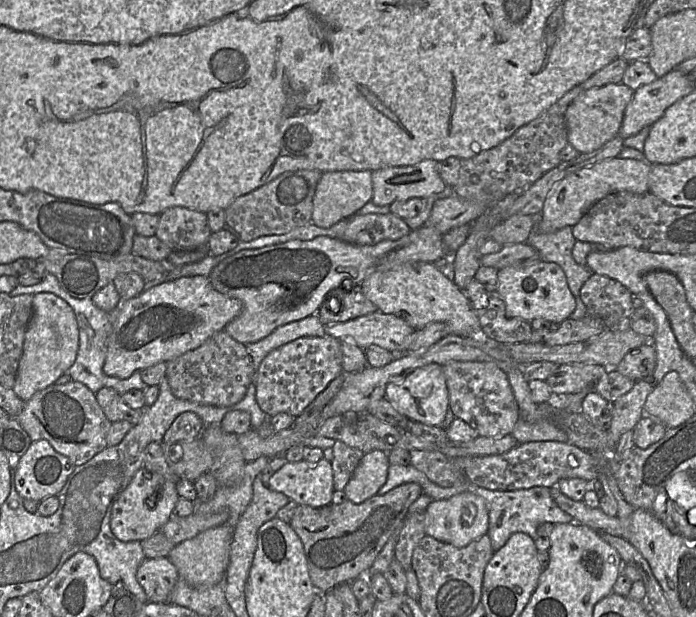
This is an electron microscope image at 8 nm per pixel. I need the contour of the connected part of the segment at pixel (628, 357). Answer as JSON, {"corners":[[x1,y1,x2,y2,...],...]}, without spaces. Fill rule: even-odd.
{"corners":[[651,342,627,353,616,370,622,375,639,381,650,378,656,367,656,350]]}

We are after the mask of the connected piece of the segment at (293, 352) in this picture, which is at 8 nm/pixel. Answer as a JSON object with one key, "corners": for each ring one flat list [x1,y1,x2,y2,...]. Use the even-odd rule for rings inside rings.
{"corners":[[330,335,300,337,263,359,254,378,256,399,269,417,280,412,297,417,342,373,341,341]]}

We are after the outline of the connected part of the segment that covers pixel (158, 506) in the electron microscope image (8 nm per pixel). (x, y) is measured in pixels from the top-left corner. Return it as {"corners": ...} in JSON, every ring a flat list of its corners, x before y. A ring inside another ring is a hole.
{"corners":[[141,467,112,507,110,529,113,535,123,542,143,541,152,537,171,518,179,498,176,483]]}

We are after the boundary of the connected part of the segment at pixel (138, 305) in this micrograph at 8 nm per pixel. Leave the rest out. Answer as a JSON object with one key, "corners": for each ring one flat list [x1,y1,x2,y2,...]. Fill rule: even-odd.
{"corners":[[195,275,195,276,184,276,180,278,175,278,171,280,164,281,160,284,152,286,147,290,144,290,139,296,132,298,128,301,121,302,119,304,119,315,114,322,112,331,107,339,107,350,106,358,103,365,103,372,108,376,114,376,119,379,126,379,130,377,134,371,142,370,151,367,159,362,169,362,188,351,194,350,201,346,206,340,208,340,213,334,218,331,222,331,225,326,236,318,243,310,243,304,239,299,229,297,223,293,217,291,212,285,207,276]]}

